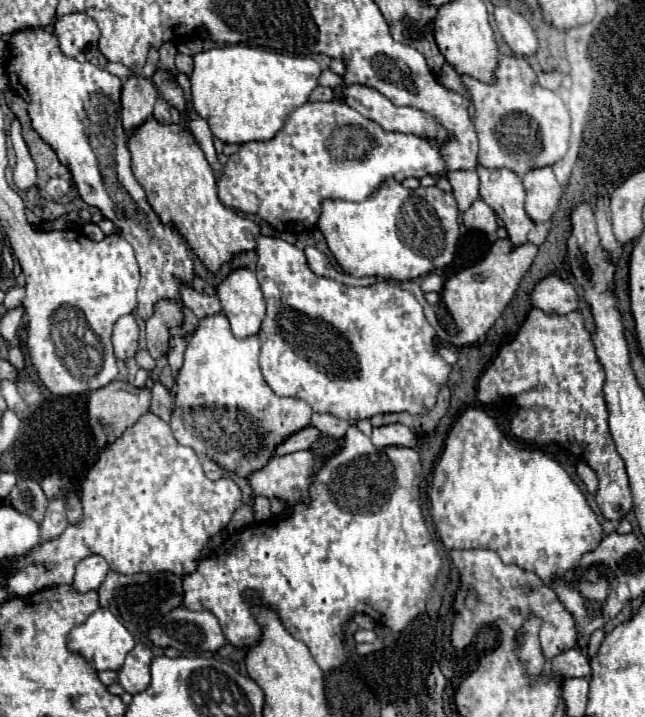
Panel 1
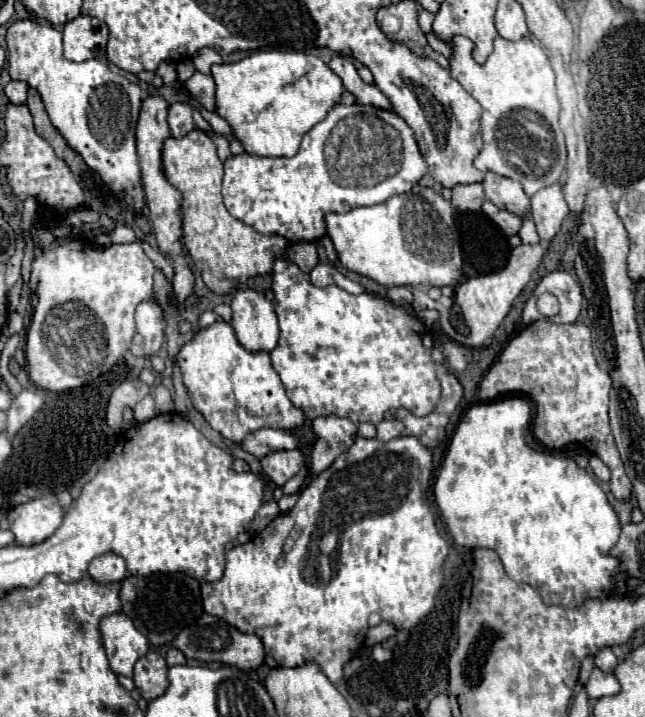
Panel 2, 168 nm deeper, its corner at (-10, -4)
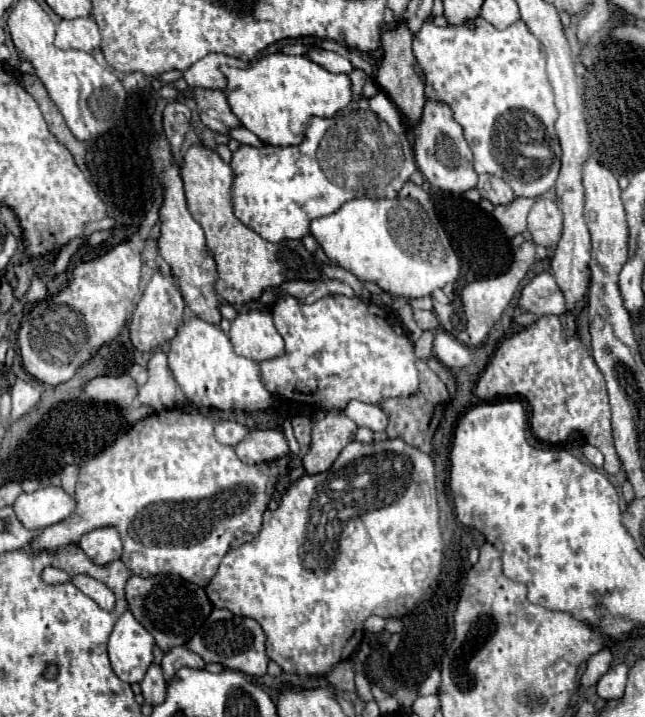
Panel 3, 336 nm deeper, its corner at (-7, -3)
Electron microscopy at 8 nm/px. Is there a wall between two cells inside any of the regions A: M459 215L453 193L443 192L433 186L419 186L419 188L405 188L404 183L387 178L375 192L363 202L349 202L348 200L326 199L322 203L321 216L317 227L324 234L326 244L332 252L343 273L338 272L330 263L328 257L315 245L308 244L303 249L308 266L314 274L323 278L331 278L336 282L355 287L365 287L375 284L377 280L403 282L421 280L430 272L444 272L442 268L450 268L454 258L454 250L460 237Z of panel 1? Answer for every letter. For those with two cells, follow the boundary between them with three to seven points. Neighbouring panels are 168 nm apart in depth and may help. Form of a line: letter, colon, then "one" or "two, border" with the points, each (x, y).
A: two, border (343, 273), (349, 273), (358, 277), (375, 276), (378, 279)

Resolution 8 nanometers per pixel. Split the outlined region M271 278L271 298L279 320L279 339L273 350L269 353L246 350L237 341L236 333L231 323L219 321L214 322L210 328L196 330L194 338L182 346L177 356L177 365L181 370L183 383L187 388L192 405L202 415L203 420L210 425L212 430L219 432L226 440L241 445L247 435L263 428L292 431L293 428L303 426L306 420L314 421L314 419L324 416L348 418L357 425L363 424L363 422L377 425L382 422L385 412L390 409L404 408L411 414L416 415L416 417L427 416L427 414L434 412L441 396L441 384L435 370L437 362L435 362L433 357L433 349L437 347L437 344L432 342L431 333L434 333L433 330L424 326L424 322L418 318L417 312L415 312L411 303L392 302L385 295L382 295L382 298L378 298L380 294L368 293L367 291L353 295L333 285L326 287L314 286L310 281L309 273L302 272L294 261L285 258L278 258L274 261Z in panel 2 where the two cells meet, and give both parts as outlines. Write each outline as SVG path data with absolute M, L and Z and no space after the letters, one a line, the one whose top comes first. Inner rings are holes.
M278 258L274 261L271 278L271 298L279 320L279 339L274 349L269 352L269 356L274 370L278 373L282 385L286 389L288 398L294 406L303 410L306 420L314 421L319 417L338 416L338 418L348 418L357 425L363 424L363 422L377 425L382 422L385 412L390 409L404 408L416 417L427 416L427 414L434 412L441 396L441 384L435 370L437 362L433 357L433 349L437 347L437 344L432 342L431 333L434 333L433 330L424 326L424 322L418 318L417 312L415 312L411 303L392 302L385 295L378 298L380 294L368 293L367 291L353 295L333 285L326 287L314 286L310 281L309 273L302 272L294 261L285 258Z
M214 322L210 328L196 330L194 338L182 346L177 356L177 365L182 373L184 386L187 388L192 405L202 415L203 420L212 430L219 432L226 440L242 444L243 439L263 428L286 429L292 431L305 424L302 409L294 406L278 373L272 366L268 352L250 352L236 339L236 333L228 322Z

